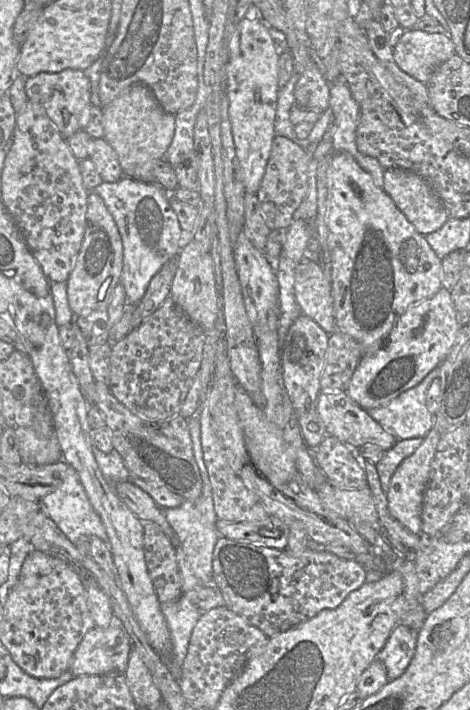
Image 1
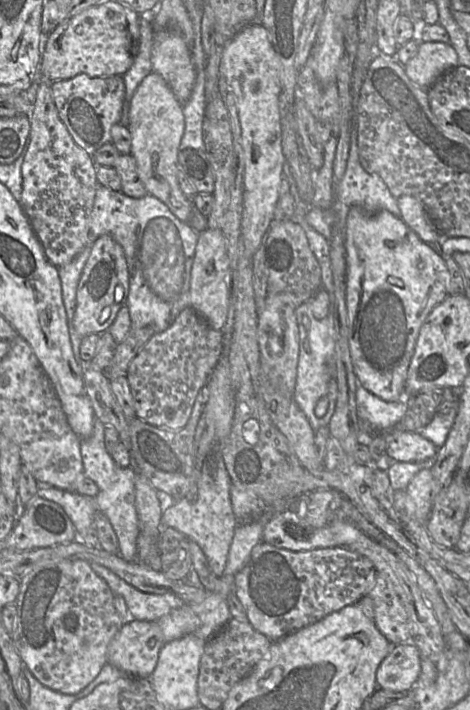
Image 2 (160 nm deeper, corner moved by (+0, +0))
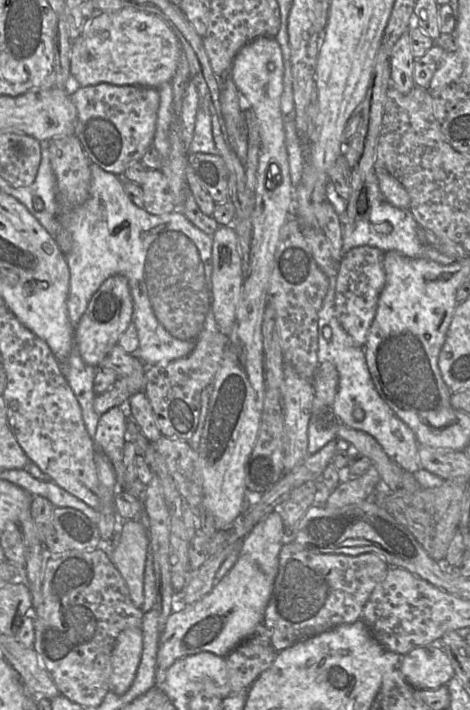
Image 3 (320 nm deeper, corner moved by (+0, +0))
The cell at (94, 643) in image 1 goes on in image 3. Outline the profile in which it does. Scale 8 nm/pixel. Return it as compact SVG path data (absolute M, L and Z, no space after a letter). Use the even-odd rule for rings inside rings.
M273 511L261 519L241 541L238 558L231 570L218 581L210 593L199 601L173 612L160 634L157 651L157 668L167 670L178 659L202 652L225 657L242 642L253 636L255 628L262 624L266 606L271 597L273 583L279 567L279 553L287 540L281 515Z

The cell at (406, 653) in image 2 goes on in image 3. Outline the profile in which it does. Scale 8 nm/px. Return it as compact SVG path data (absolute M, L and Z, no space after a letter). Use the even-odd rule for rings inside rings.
M438 645L421 646L402 656L399 669L414 690L434 690L454 677L452 664Z

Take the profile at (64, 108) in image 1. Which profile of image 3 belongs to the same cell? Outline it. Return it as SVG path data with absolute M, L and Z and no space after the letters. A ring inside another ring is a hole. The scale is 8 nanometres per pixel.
M101 83L80 87L70 95L77 108L74 135L90 162L119 177L133 162L140 162L156 133L160 96L155 88Z

